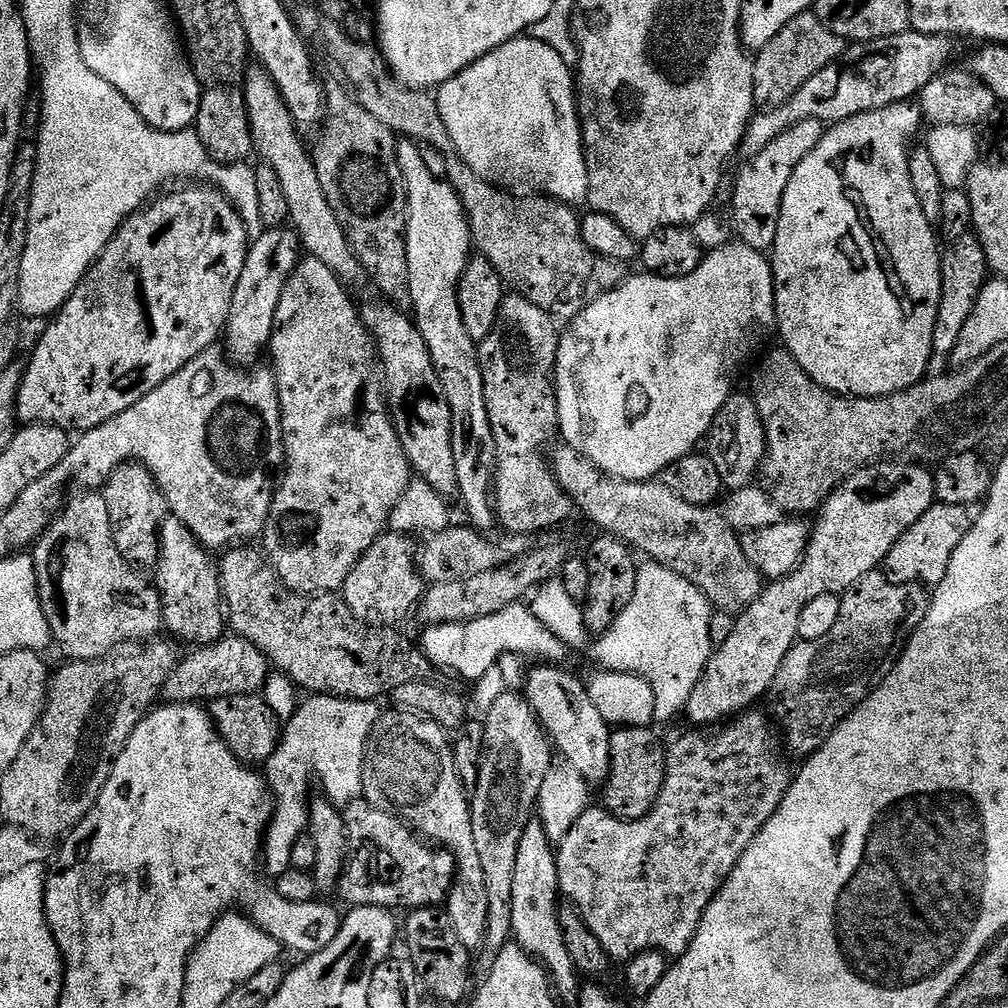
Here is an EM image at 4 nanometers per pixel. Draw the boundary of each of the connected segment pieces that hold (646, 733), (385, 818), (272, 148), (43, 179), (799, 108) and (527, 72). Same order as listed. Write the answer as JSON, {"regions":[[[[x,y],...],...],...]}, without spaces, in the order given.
{"regions":[[[[616,728],[610,742],[610,770],[602,785],[603,807],[620,820],[641,820],[653,806],[664,780],[664,749],[661,737],[647,728]]],[[[363,799],[355,800],[343,809],[344,822],[348,825],[349,837],[365,840],[368,844],[373,844],[382,851],[377,855],[378,861],[388,864],[388,867],[399,868],[394,875],[394,882],[385,888],[369,887],[361,880],[360,873],[362,867],[345,871],[339,885],[339,895],[344,895],[352,906],[371,906],[373,908],[386,908],[397,910],[415,910],[418,908],[430,908],[440,906],[448,899],[449,892],[452,891],[452,884],[456,880],[456,860],[451,852],[447,850],[436,850],[436,853],[428,851],[423,839],[409,825],[405,824],[398,816],[391,816],[388,812],[383,812],[373,808],[371,804]]],[[[249,67],[244,74],[242,91],[250,118],[255,155],[260,155],[260,160],[272,167],[278,176],[282,193],[288,203],[288,220],[294,231],[300,235],[303,251],[311,259],[330,266],[330,270],[334,270],[334,274],[349,285],[358,283],[360,279],[363,281],[366,276],[364,267],[356,257],[356,251],[352,249],[334,210],[330,210],[326,194],[322,194],[316,165],[312,163],[309,149],[304,149],[304,144],[300,141],[301,129],[286,106],[274,78],[270,78],[268,71],[262,67]]],[[[72,45],[64,56],[44,60],[41,64],[39,61],[38,68],[40,137],[36,136],[34,140],[37,146],[36,173],[20,286],[20,312],[25,317],[51,317],[59,312],[80,287],[89,268],[100,259],[105,246],[116,237],[116,231],[124,221],[145,207],[159,193],[156,191],[171,180],[209,180],[217,184],[212,186],[219,189],[239,212],[249,237],[260,235],[258,182],[255,171],[251,167],[248,169],[247,163],[227,166],[215,163],[195,130],[161,131],[152,128],[133,101],[127,100],[114,86],[110,86],[110,82],[98,78],[98,74],[86,66],[79,45]]],[[[911,30],[885,40],[853,43],[849,47],[852,49],[837,64],[825,63],[821,71],[780,108],[753,115],[740,143],[739,155],[744,156],[745,161],[753,160],[774,142],[774,138],[786,134],[786,130],[798,126],[798,122],[817,120],[831,126],[863,112],[882,110],[891,104],[903,104],[919,97],[922,89],[949,67],[952,44],[947,36],[927,36]]],[[[528,34],[506,42],[502,47],[496,48],[478,62],[471,64],[466,70],[459,72],[453,80],[447,80],[445,84],[441,84],[435,97],[438,110],[442,114],[442,122],[446,122],[446,130],[450,134],[456,152],[464,159],[466,166],[470,166],[474,174],[480,175],[482,179],[495,185],[497,189],[515,194],[517,197],[534,197],[537,194],[543,194],[571,206],[587,205],[590,178],[588,177],[588,163],[584,157],[584,133],[578,111],[574,72],[559,57],[558,51],[551,49],[546,42],[533,40]]]]}

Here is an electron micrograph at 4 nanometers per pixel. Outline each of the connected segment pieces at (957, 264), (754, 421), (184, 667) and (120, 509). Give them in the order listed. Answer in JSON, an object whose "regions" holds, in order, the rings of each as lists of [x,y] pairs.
{"regions":[[[[975,235],[963,236],[949,248],[952,249],[946,252],[942,260],[944,289],[940,291],[940,309],[936,319],[934,352],[940,358],[951,357],[954,346],[958,346],[958,338],[962,338],[962,328],[966,326],[966,320],[970,318],[970,314],[974,314],[974,306],[990,276],[984,248]]],[[[734,394],[722,406],[714,418],[706,437],[706,455],[713,460],[721,475],[723,487],[728,490],[746,488],[761,471],[768,451],[768,440],[764,437],[764,419],[751,395]]],[[[235,634],[225,635],[215,644],[197,647],[169,674],[162,696],[170,704],[211,702],[223,696],[251,696],[263,689],[270,677],[270,663],[258,646]]],[[[123,464],[112,472],[102,495],[108,508],[115,545],[124,560],[138,570],[155,569],[160,558],[159,528],[162,521],[167,519],[170,509],[168,500],[157,486],[152,472],[143,464]]]]}

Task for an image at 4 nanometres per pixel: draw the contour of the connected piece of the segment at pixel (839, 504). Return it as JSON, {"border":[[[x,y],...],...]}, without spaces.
{"border":[[[880,462],[859,468],[849,480],[845,480],[835,492],[829,494],[815,517],[816,524],[814,523],[811,529],[804,557],[797,568],[789,576],[771,581],[761,591],[758,599],[735,617],[730,638],[715,645],[698,686],[694,686],[694,694],[690,694],[686,716],[693,720],[693,725],[720,726],[755,709],[756,700],[762,699],[763,696],[765,699],[771,693],[772,683],[778,675],[783,659],[798,643],[798,621],[802,618],[802,610],[806,610],[806,606],[810,606],[814,598],[840,596],[864,579],[866,574],[877,571],[887,561],[899,539],[926,514],[936,500],[936,481],[933,473],[927,472],[924,469],[927,467],[924,466],[899,468],[896,464],[899,463]]]}

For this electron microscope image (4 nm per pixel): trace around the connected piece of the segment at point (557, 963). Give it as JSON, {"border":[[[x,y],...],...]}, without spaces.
{"border":[[[533,818],[522,834],[522,842],[518,844],[518,860],[514,862],[512,935],[515,943],[546,969],[555,995],[563,1003],[565,1000],[566,1003],[575,1005],[580,998],[582,980],[577,973],[574,958],[570,956],[570,950],[566,950],[564,945],[560,925],[559,900],[562,900],[562,893],[558,882],[557,855],[557,849],[539,819]]]}

